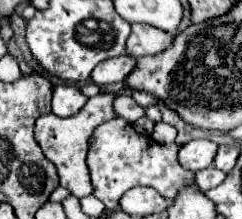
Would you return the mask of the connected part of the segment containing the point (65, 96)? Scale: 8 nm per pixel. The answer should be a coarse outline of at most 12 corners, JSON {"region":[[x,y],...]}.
{"region":[[56,86],[52,112],[74,116],[88,97],[78,86]]}

